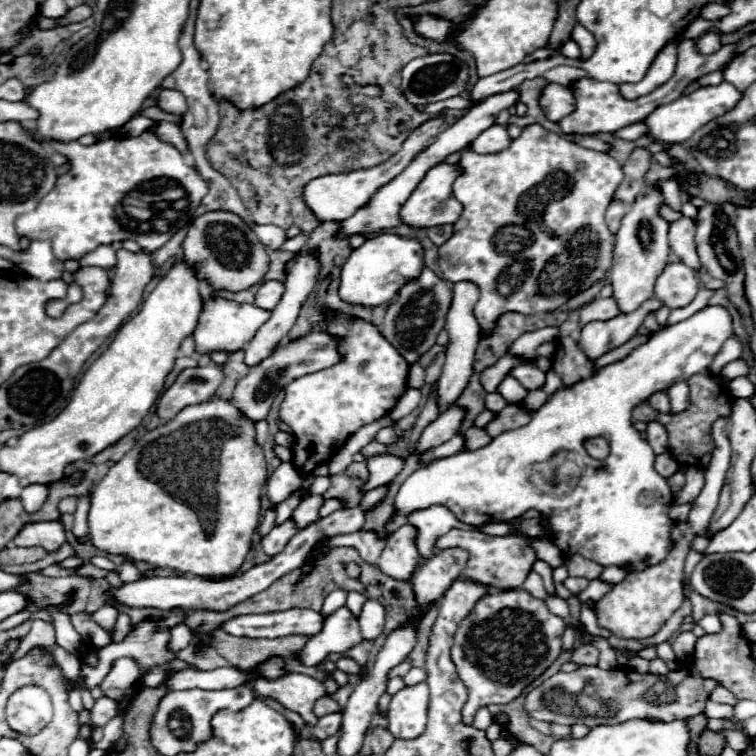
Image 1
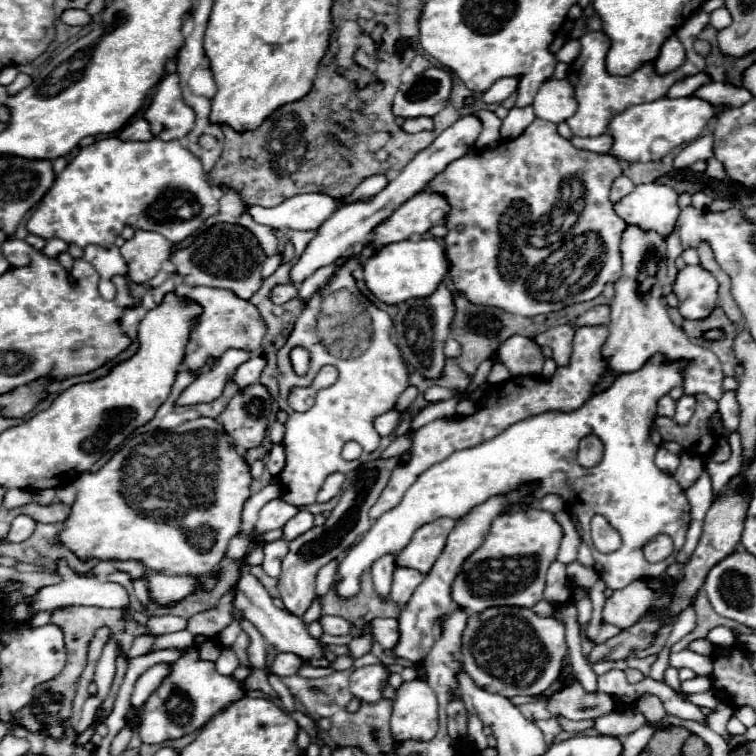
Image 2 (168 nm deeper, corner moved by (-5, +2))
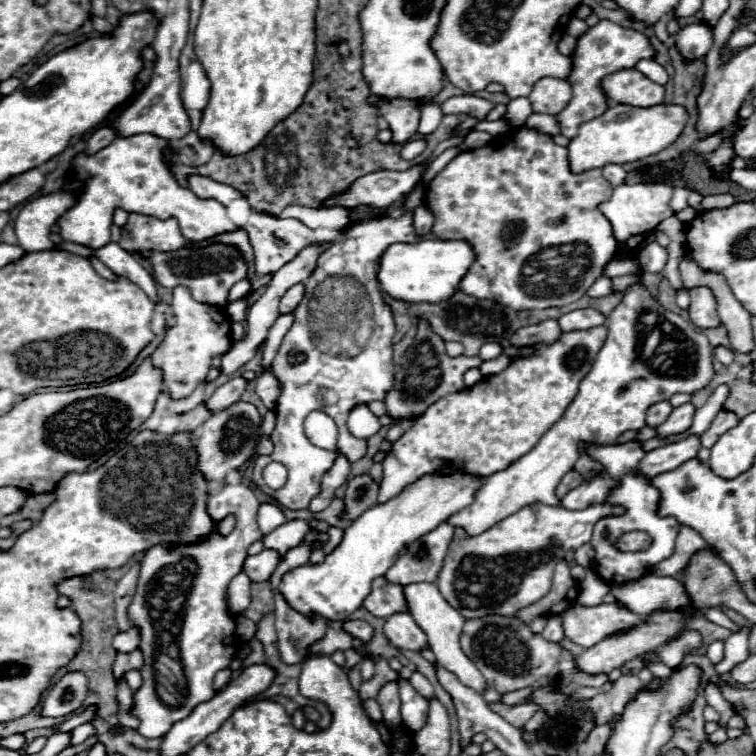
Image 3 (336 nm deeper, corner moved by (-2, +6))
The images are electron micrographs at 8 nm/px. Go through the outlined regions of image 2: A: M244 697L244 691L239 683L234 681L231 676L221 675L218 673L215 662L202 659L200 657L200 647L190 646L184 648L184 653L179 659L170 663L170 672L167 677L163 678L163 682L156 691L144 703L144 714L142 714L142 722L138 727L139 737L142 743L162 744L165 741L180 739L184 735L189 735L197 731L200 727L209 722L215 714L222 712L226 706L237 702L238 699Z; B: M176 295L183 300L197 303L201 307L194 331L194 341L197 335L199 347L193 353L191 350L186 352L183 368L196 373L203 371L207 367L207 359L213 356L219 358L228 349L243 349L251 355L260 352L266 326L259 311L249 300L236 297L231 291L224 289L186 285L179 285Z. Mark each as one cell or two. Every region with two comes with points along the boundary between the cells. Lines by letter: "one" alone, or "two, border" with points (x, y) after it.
A: one
B: one

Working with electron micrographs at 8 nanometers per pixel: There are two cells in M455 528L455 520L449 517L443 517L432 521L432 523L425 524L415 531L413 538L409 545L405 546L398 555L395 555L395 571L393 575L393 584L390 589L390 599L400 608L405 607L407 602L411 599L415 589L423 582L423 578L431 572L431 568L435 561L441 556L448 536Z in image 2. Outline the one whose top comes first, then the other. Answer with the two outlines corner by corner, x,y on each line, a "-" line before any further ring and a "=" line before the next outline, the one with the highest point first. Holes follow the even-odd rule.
443,517
425,524
415,531
409,545
395,555
396,568
414,569
423,575
431,572
435,561
441,556
448,536
455,528
455,520
=
395,568
390,599
400,608
405,607
415,589
423,582
423,575
414,569

